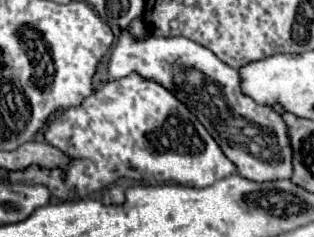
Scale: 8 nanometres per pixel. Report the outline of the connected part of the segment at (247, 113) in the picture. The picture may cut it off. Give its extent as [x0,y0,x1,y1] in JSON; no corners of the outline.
[108,31,292,183]

